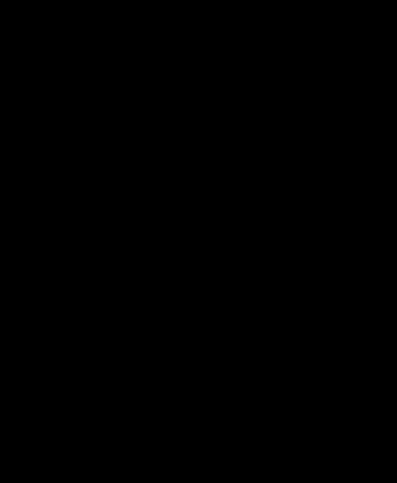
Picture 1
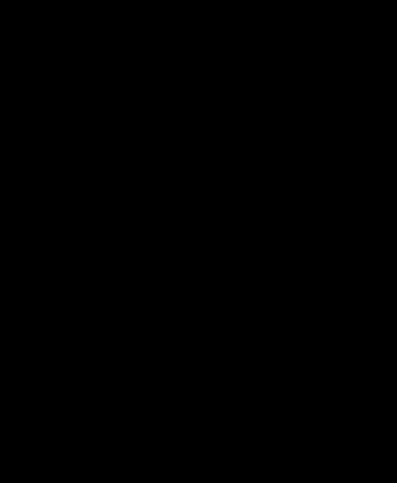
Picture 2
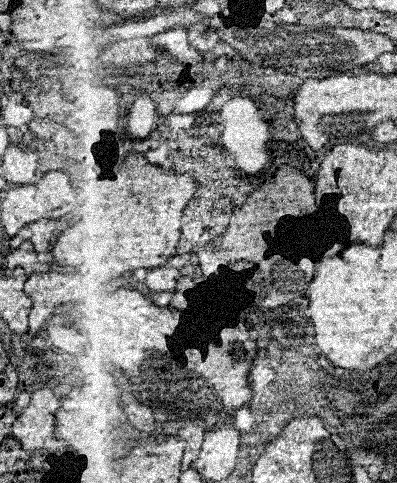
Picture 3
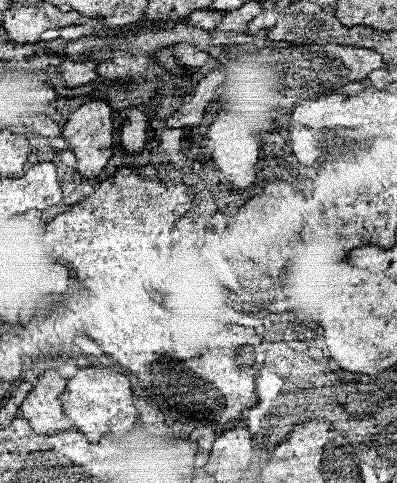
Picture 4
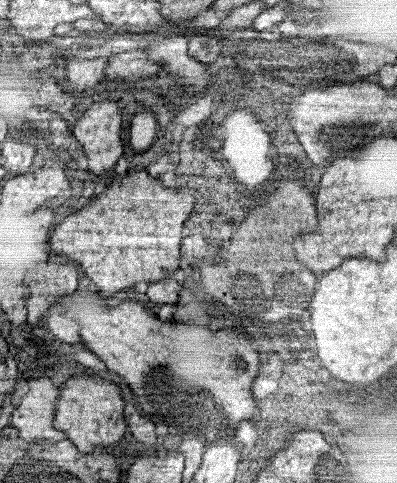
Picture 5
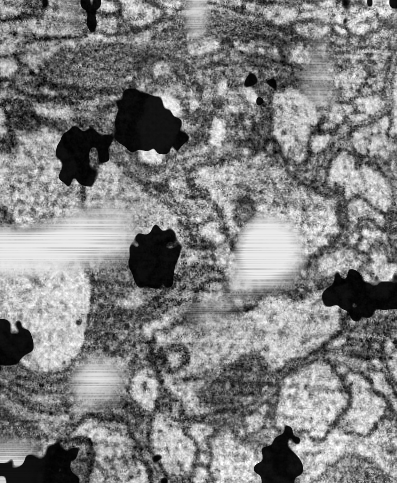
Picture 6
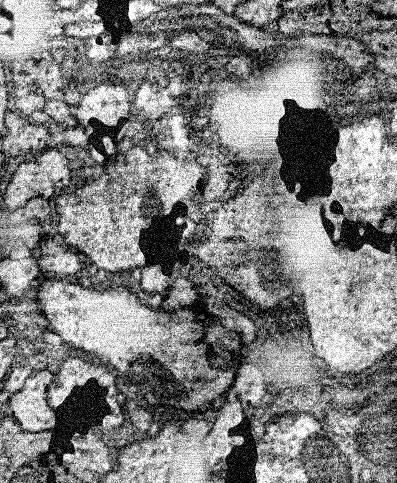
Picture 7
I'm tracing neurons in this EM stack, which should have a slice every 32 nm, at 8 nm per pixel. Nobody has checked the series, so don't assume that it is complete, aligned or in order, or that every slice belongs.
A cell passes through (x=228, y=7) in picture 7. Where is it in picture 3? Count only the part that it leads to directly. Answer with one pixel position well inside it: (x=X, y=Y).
(x=210, y=6)

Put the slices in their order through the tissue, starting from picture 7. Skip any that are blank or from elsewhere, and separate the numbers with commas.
7, 6, 4, 3, 5

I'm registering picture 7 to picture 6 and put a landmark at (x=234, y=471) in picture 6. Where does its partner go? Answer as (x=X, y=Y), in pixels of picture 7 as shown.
(x=162, y=471)

